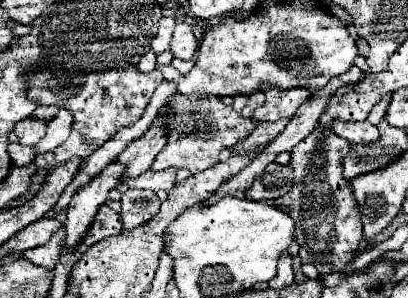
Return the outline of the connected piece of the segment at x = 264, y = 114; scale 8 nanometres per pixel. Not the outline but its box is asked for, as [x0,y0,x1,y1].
[253,87,311,121]

